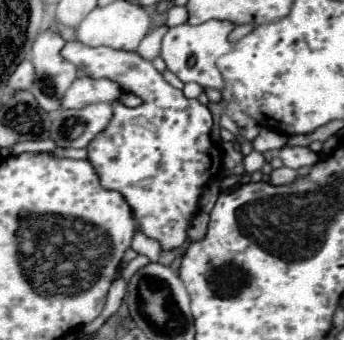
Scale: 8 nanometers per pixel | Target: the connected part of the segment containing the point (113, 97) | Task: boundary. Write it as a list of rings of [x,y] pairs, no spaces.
[[[93,77],[75,79],[61,103],[65,109],[77,109],[77,107],[87,107],[89,103],[101,103],[101,101],[105,103],[119,101],[125,107],[139,107],[143,103],[141,97],[123,91],[119,83],[105,77],[103,79],[93,79]]]

